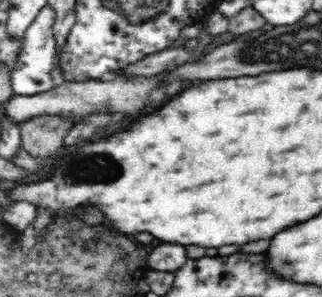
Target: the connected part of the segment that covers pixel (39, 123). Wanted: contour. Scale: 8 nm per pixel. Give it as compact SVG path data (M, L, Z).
M62 115L35 116L20 124L21 144L36 159L48 157L62 146L73 125Z

